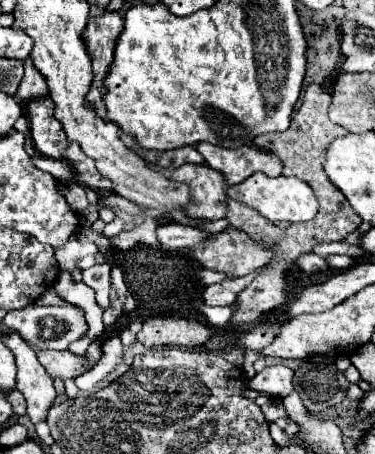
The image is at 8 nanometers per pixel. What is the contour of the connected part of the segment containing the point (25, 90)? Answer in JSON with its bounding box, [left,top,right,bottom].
[16,58,48,104]

